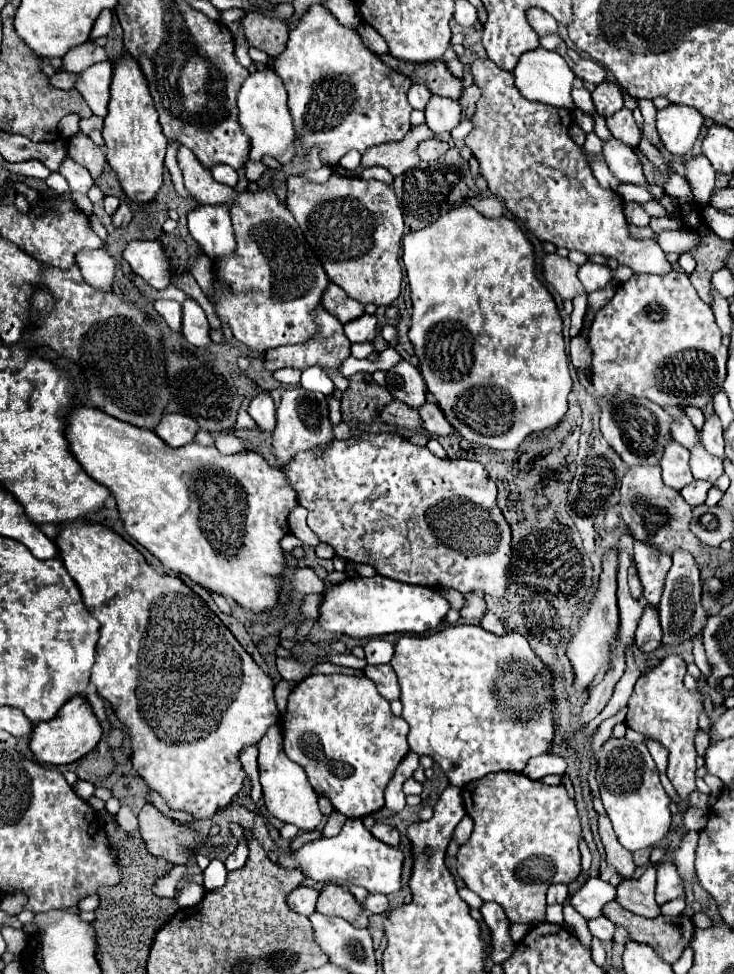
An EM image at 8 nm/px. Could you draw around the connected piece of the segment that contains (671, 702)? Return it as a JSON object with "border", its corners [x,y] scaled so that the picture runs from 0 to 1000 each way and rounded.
{"border":[[[925,672],[906,675],[892,687],[873,693],[865,709],[857,718],[857,730],[854,730],[854,746],[862,751],[876,753],[879,757],[887,757],[906,765],[911,771],[911,787],[909,798],[917,804],[922,816],[925,816],[925,835],[936,835],[939,831],[939,816],[947,812],[947,753],[950,753],[950,734],[958,728],[958,720],[952,711],[941,711],[933,707],[931,698],[936,691],[936,682]]]}

